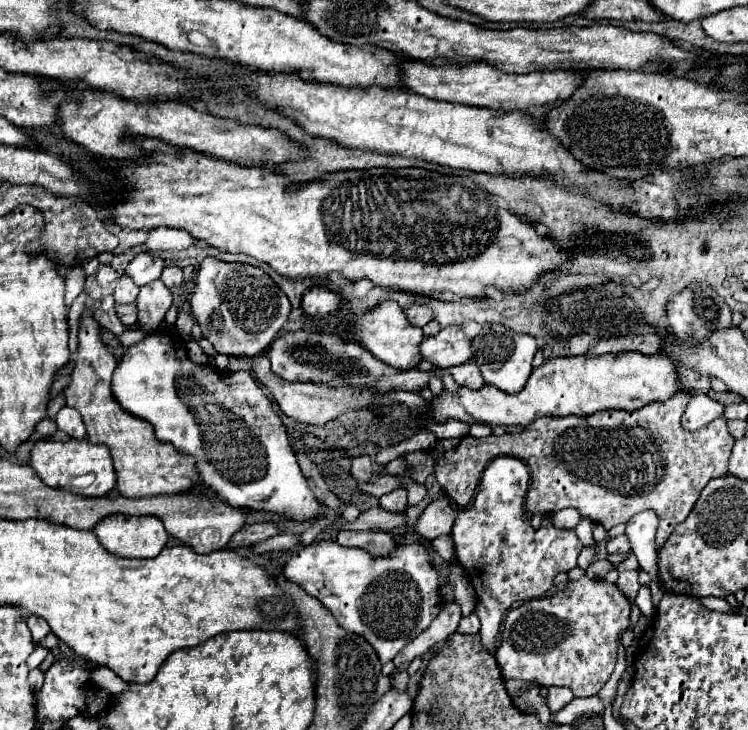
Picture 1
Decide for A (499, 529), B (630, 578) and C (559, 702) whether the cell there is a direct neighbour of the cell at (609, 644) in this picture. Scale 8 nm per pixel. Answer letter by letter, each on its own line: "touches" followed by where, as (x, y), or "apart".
A: touches (499, 629)
B: touches (624, 594)
C: touches (563, 687)

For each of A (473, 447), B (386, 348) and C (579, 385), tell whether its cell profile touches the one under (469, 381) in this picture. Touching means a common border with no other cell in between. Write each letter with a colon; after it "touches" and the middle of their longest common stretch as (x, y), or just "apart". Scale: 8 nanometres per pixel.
A: apart
B: apart
C: touches (472, 388)

